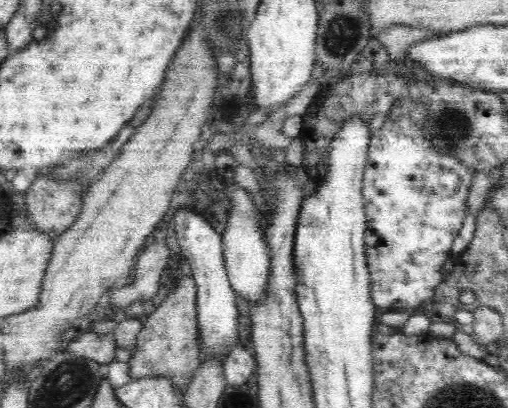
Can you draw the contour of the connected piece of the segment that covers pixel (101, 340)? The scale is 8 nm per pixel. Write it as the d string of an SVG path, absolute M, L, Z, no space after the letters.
M86 325L86 330L68 345L65 352L88 358L104 366L115 361L118 347L117 339L112 333L95 333Z

